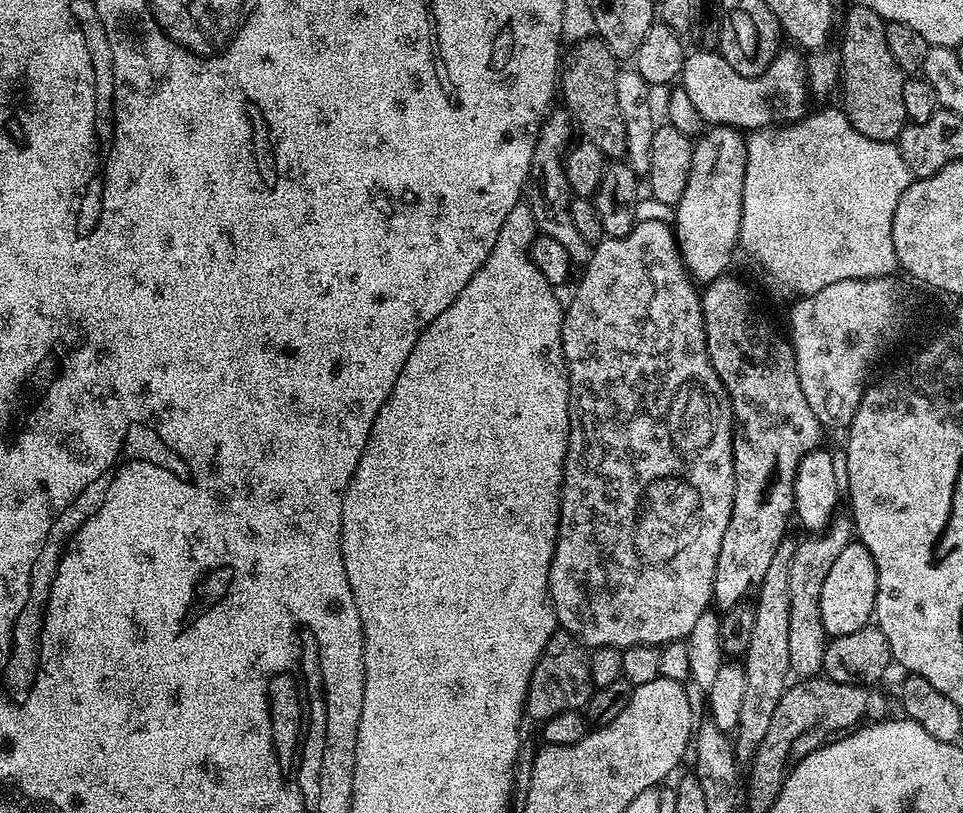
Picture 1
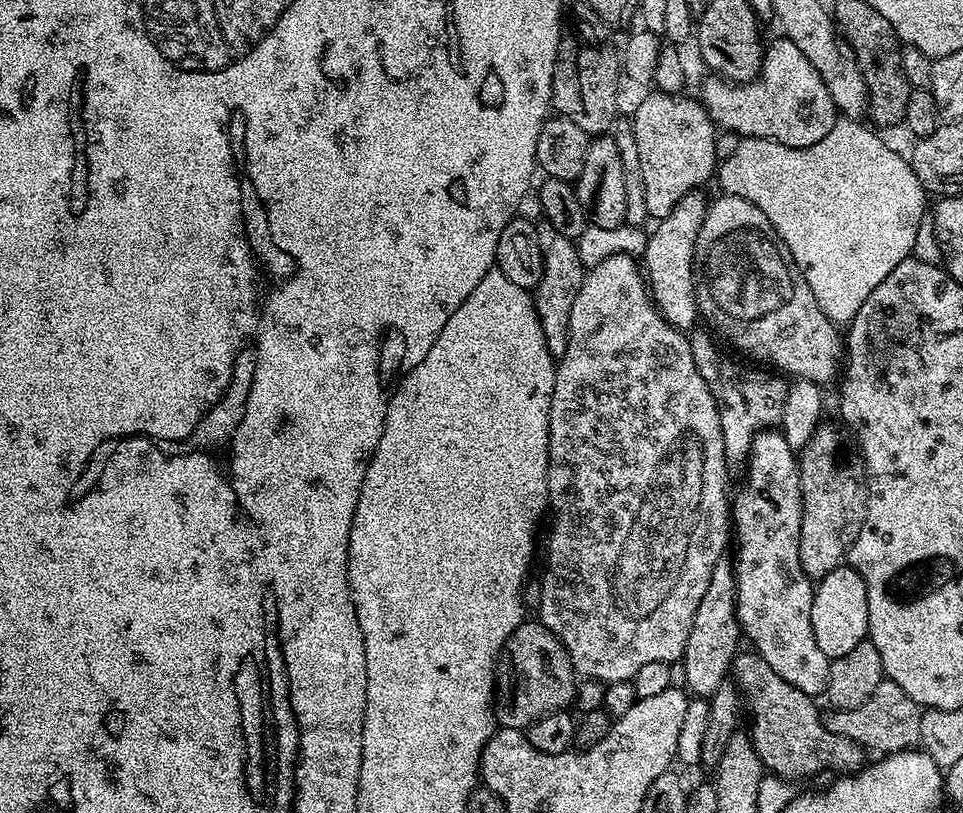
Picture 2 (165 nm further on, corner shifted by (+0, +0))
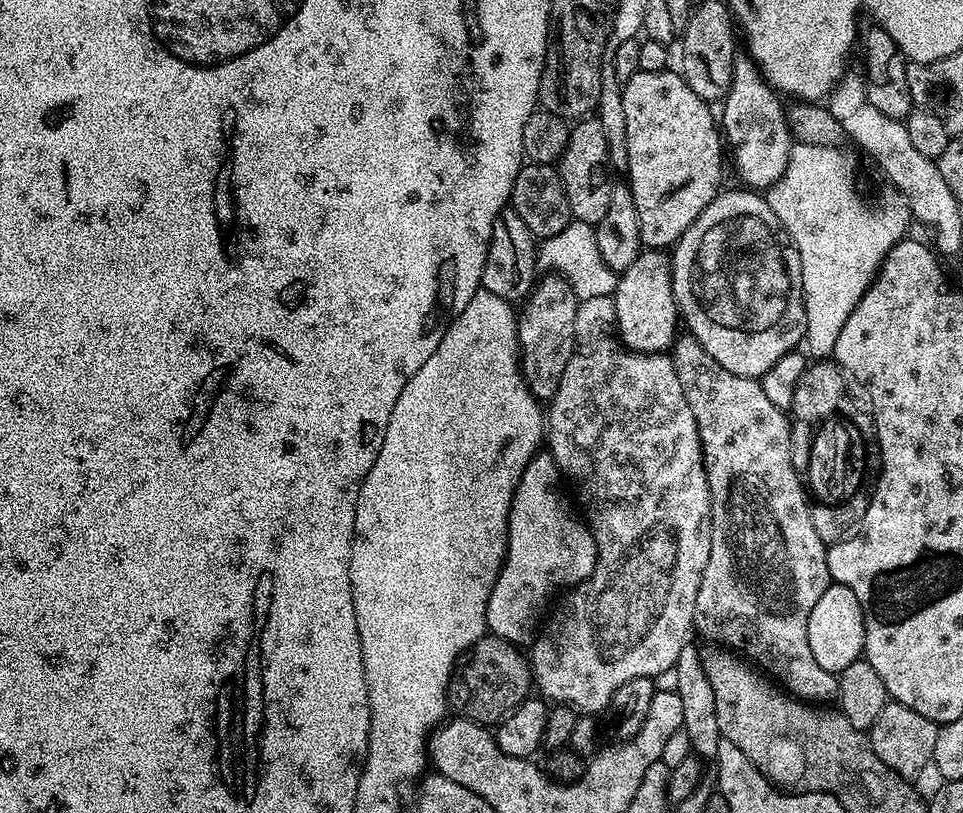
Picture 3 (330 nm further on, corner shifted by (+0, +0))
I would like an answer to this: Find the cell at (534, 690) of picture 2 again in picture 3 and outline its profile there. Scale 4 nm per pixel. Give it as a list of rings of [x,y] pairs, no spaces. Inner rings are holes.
[[[485,634],[456,659],[448,683],[448,706],[457,717],[476,724],[495,726],[505,720],[533,691],[532,666],[517,645],[501,636]]]

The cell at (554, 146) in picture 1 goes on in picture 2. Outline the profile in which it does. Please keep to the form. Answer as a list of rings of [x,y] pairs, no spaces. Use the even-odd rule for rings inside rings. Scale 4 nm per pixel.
[[[540,222],[536,224],[538,234],[538,246],[542,246],[542,278],[534,289],[536,313],[538,322],[542,322],[542,334],[546,334],[546,346],[553,358],[559,358],[566,354],[566,342],[570,334],[570,309],[574,306],[574,298],[578,298],[578,290],[582,290],[585,267],[580,261],[580,251],[576,248],[576,241],[566,238],[566,234],[558,234],[554,226]]]

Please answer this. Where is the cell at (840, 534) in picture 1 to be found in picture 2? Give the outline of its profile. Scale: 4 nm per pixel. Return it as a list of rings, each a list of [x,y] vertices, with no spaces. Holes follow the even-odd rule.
[[[828,422],[820,423],[806,446],[798,452],[804,507],[798,556],[802,558],[802,570],[813,582],[819,582],[823,576],[830,574],[830,570],[845,563],[848,547],[860,537],[864,525],[868,489],[861,477],[865,475],[866,469],[853,456],[840,456],[840,436],[835,426]],[[856,476],[860,476],[860,480]]]

